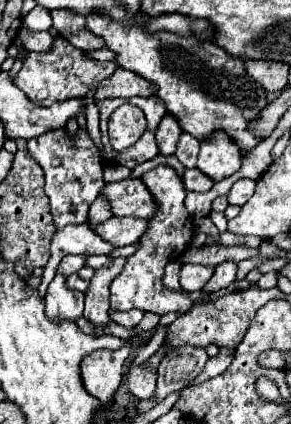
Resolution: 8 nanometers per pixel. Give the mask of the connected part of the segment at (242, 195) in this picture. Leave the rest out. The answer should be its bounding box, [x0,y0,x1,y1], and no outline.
[228,180,256,206]

